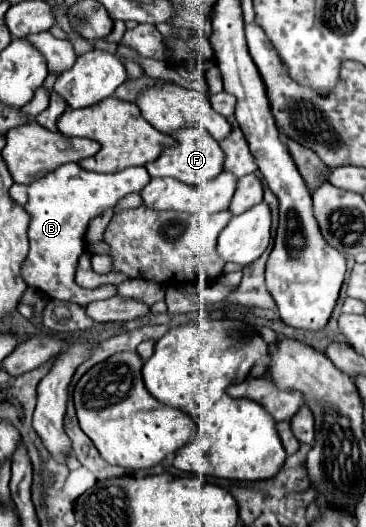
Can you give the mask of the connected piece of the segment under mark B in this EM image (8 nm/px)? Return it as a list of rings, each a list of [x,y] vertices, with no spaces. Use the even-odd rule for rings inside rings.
[[[71,162],[71,164],[63,164],[59,170],[47,174],[47,176],[31,182],[27,186],[29,200],[25,204],[25,210],[31,218],[31,222],[29,222],[29,254],[27,254],[27,260],[23,262],[23,270],[21,270],[23,280],[27,282],[27,286],[41,290],[49,298],[75,302],[79,306],[87,306],[89,302],[111,298],[115,294],[115,288],[111,288],[111,284],[99,286],[95,290],[87,290],[87,288],[81,288],[81,286],[75,284],[77,260],[85,252],[85,230],[87,230],[87,226],[93,218],[97,218],[103,212],[107,212],[109,208],[113,208],[127,194],[141,192],[147,186],[149,180],[151,180],[151,176],[147,174],[145,168],[125,168],[125,170],[115,172],[115,174],[99,174],[99,172],[83,170],[79,164]]]

